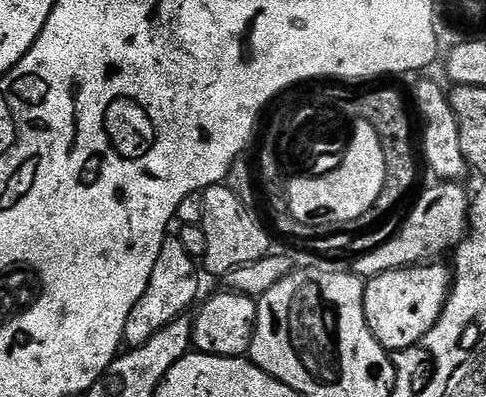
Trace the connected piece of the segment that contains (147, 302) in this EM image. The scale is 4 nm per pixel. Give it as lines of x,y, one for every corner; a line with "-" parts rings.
179,237
166,238
161,244
161,252
157,252
157,264
153,264
153,276
149,276
145,296
137,300
133,312
129,312
129,320
125,320
124,343
128,347
145,344
145,340
153,340
153,336
157,336
161,328
184,317
188,313
187,309
200,301
199,274
201,275
200,263
189,256
189,252
185,252
185,244
181,244

